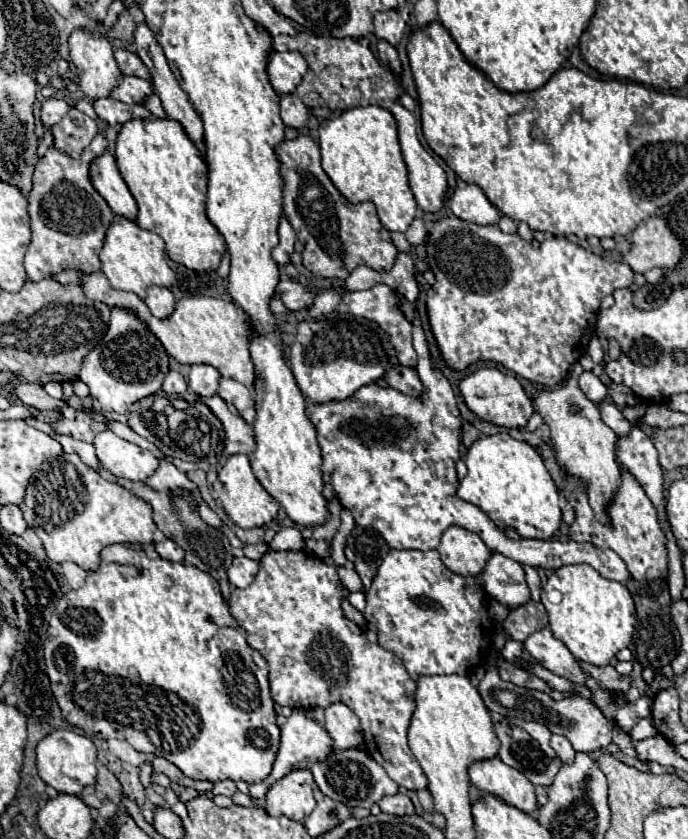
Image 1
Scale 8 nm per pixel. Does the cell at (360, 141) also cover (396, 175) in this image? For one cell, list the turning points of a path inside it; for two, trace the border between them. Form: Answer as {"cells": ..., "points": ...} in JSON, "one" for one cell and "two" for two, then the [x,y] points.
{"cells":"one","points":[[390,173]]}

